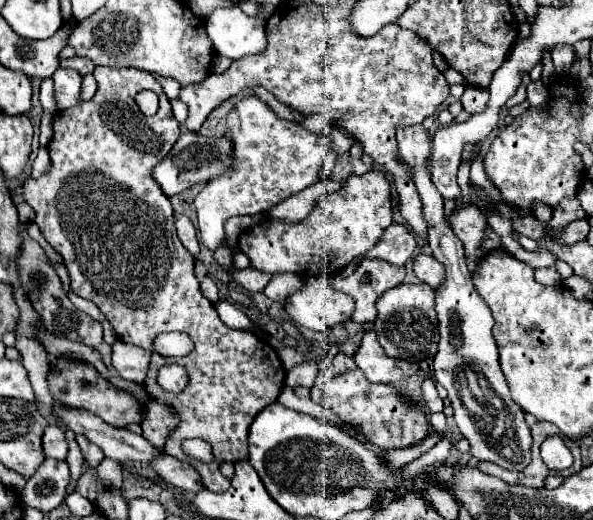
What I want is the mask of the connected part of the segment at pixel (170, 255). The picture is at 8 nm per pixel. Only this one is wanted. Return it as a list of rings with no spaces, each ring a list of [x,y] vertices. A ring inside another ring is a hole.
[[[96,68],[94,78],[98,82],[98,90],[92,100],[80,102],[70,110],[56,112],[54,136],[48,144],[50,170],[36,180],[26,180],[22,186],[22,196],[34,208],[34,222],[38,224],[40,232],[44,234],[48,244],[62,256],[70,276],[70,290],[94,302],[108,318],[116,336],[122,342],[152,352],[152,362],[146,376],[146,392],[152,398],[164,400],[166,404],[174,406],[180,416],[180,426],[166,440],[166,454],[192,464],[200,472],[208,490],[224,492],[230,486],[230,480],[220,474],[220,464],[240,462],[248,458],[248,428],[262,408],[276,402],[284,386],[286,370],[276,348],[272,348],[268,342],[248,330],[228,328],[220,320],[212,302],[206,300],[200,292],[200,282],[194,276],[194,258],[190,252],[186,252],[186,248],[176,236],[172,204],[152,178],[152,168],[162,162],[162,158],[166,158],[166,154],[172,150],[174,142],[180,136],[180,126],[172,116],[170,102],[162,86],[152,78],[152,74],[136,68]],[[144,88],[154,90],[160,100],[158,112],[148,118],[142,116],[134,104],[136,92]],[[172,330],[188,332],[192,336],[196,346],[186,358],[168,358],[152,350],[154,336]],[[166,364],[178,364],[186,370],[188,386],[178,394],[166,392],[156,384],[158,370]],[[188,438],[200,438],[208,442],[212,446],[214,460],[206,464],[188,456],[182,450],[182,442]]]

